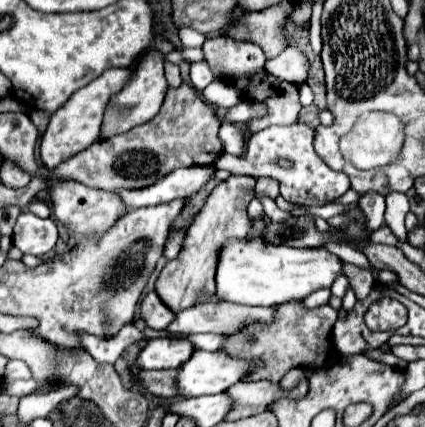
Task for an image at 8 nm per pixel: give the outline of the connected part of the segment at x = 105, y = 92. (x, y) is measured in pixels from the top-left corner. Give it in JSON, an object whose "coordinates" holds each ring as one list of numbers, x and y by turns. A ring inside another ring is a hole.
{"coordinates":[[107,69,95,81,75,91,73,97,55,115,51,115,47,131,41,137,41,161,45,167,55,169,63,161,67,161,67,157,75,157,75,153,81,153,83,149,91,147,95,141,101,139,101,123,105,117,109,97,113,97,119,89,123,89,123,85,131,77,133,69]]}

